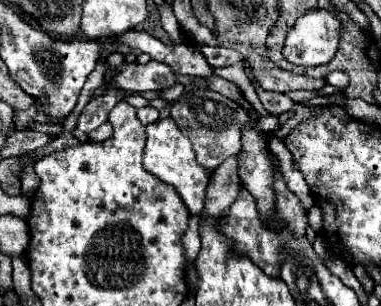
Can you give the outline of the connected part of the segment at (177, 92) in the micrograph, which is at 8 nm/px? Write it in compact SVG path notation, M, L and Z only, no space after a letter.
M177 83L175 86L167 89L161 90L162 98L170 103L175 102L183 96L185 92L184 85Z

